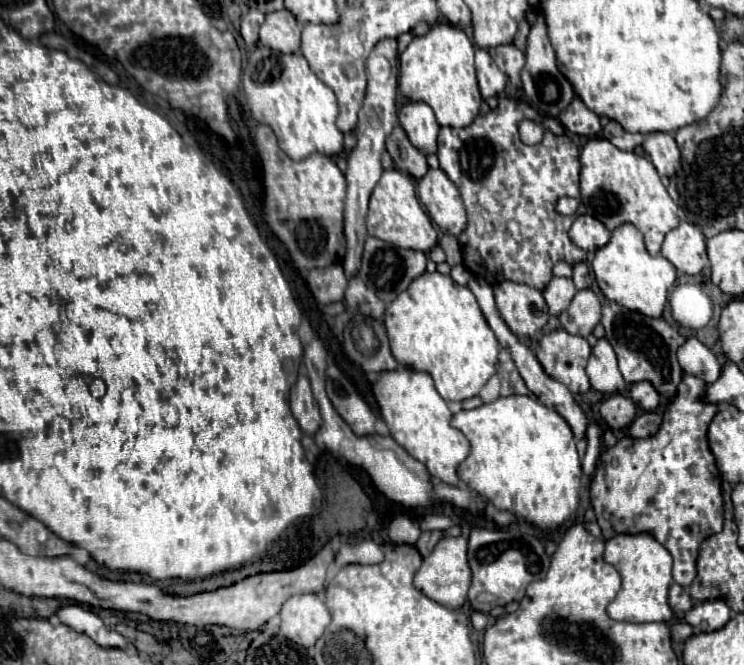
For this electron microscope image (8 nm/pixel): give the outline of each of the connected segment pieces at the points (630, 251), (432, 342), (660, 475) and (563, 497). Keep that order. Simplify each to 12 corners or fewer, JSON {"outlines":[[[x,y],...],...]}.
{"outlines":[[[621,225],[595,253],[595,281],[609,301],[661,317],[677,279]],[[437,271],[385,309],[399,365],[445,401],[475,397],[499,343],[475,295]],[[683,375],[661,429],[593,474],[603,537],[651,533],[689,587],[723,529],[719,405]],[[509,395],[453,415],[459,477],[539,529],[577,511],[557,411]]]}

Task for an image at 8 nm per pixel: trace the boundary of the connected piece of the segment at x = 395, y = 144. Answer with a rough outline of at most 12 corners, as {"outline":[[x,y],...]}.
{"outline":[[401,127],[387,137],[397,169],[421,179],[429,167]]}

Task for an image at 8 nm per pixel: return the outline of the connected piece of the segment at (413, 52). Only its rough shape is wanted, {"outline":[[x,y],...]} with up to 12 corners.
{"outline":[[439,23],[399,55],[399,89],[441,127],[479,115],[473,43]]}

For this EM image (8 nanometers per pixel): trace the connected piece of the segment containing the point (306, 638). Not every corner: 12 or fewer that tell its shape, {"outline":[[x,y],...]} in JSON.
{"outline":[[293,595],[281,633],[309,649],[331,621],[319,595]]}

